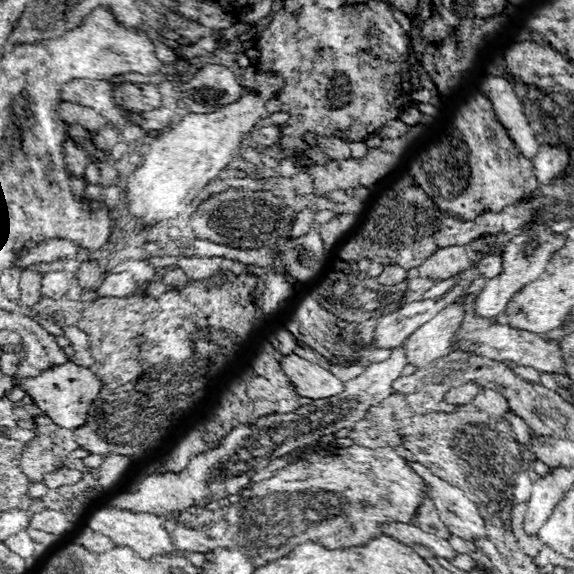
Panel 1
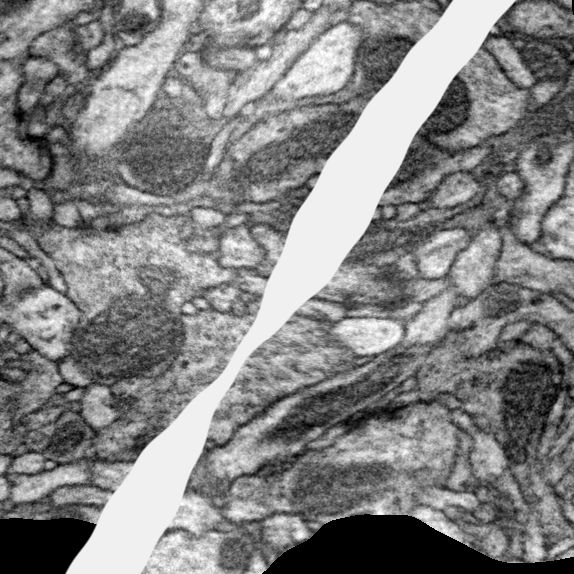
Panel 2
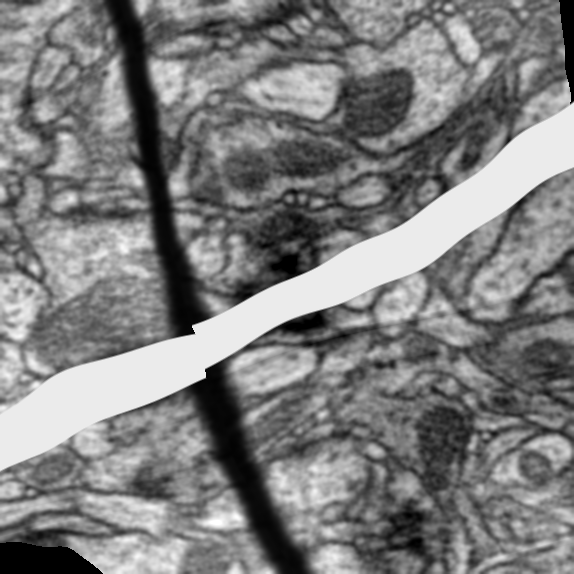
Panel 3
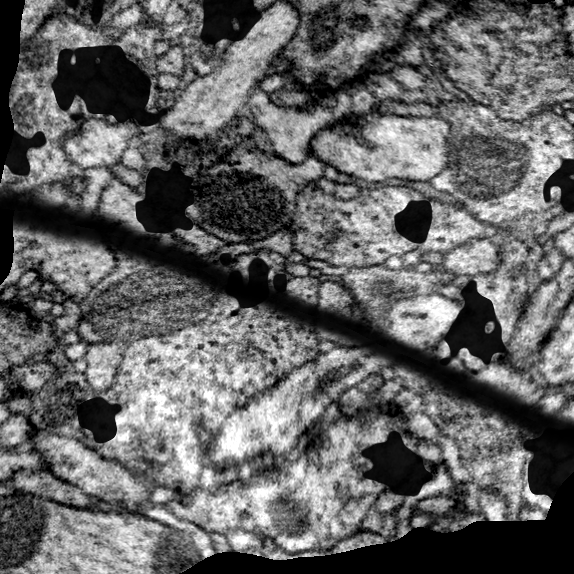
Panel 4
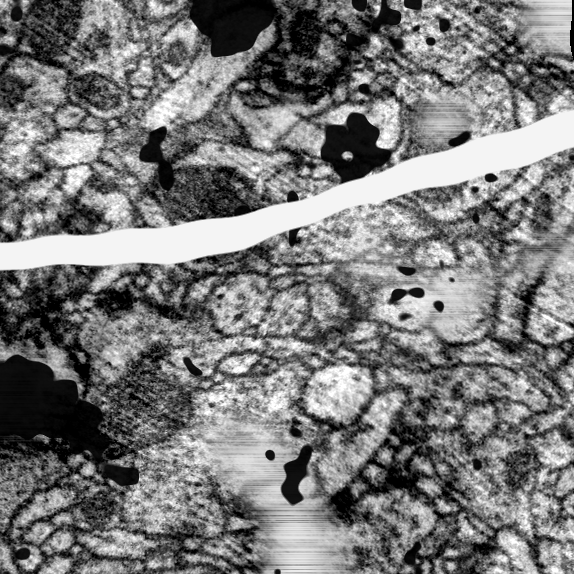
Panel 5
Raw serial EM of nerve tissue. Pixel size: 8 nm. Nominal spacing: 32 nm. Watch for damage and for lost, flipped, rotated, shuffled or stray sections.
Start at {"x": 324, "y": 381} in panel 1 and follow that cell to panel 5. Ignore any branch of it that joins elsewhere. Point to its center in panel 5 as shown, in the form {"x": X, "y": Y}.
{"x": 335, "y": 394}

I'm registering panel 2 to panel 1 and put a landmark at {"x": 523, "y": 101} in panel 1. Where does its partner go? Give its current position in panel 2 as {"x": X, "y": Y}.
{"x": 523, "y": 50}

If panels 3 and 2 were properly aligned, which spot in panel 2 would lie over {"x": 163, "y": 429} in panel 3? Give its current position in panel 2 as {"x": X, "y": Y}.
{"x": 151, "y": 398}

